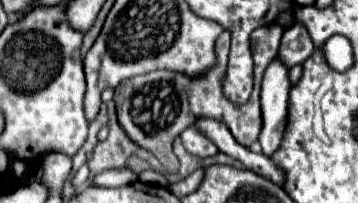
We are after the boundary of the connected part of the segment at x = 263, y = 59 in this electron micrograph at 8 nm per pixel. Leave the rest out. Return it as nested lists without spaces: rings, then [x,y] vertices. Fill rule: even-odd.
[[[271,24],[271,26],[261,26],[255,30],[255,46],[253,46],[253,54],[255,54],[255,68],[257,68],[257,82],[253,88],[251,98],[239,108],[233,102],[229,102],[223,92],[221,92],[221,78],[225,74],[227,68],[227,54],[229,54],[229,40],[231,34],[229,30],[225,30],[215,42],[215,56],[217,62],[213,66],[213,70],[207,70],[205,76],[187,76],[183,72],[173,72],[173,70],[155,70],[155,72],[147,72],[135,78],[127,78],[123,80],[117,88],[115,88],[115,110],[117,110],[117,120],[119,126],[123,128],[123,132],[139,146],[145,148],[149,152],[153,152],[157,156],[157,160],[165,166],[167,172],[175,174],[179,170],[179,160],[173,154],[173,140],[187,128],[193,126],[193,122],[197,118],[217,118],[223,120],[231,134],[235,136],[235,140],[239,144],[243,144],[245,148],[249,148],[259,132],[261,132],[261,106],[259,106],[259,90],[261,90],[261,78],[265,68],[271,64],[271,60],[277,56],[277,48],[279,48],[279,40],[281,40],[283,28],[279,24]]]

